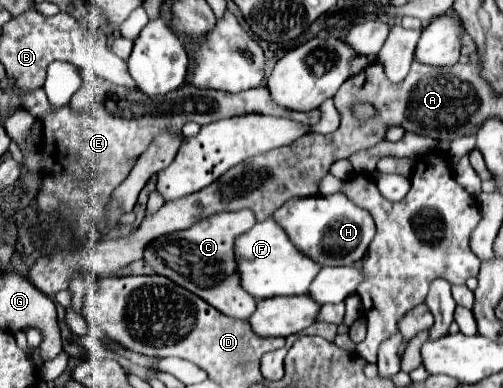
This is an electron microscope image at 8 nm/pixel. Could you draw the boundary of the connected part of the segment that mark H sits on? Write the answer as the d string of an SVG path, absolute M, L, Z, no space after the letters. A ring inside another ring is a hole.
M344 194L290 198L290 202L284 202L272 218L280 224L290 242L320 266L352 266L360 262L376 232L370 214L354 206Z

